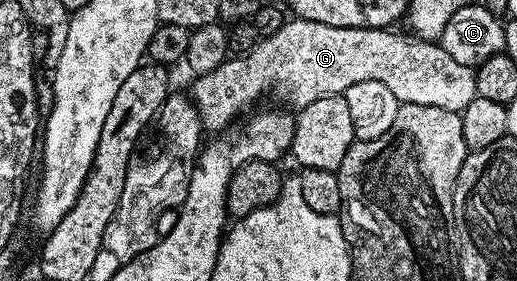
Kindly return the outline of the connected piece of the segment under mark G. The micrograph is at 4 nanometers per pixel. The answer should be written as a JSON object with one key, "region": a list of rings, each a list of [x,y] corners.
{"region":[[[294,16],[287,20],[272,36],[259,37],[246,54],[231,57],[212,72],[195,77],[192,101],[198,110],[201,123],[207,131],[222,130],[234,114],[241,110],[249,111],[254,101],[265,92],[266,86],[279,86],[290,94],[303,94],[303,99],[323,98],[326,94],[345,95],[352,84],[360,80],[380,80],[398,98],[399,103],[428,104],[432,108],[448,108],[461,112],[476,97],[475,67],[465,66],[448,52],[437,41],[424,42],[407,33],[393,34],[390,28],[369,30],[368,28],[336,28],[332,24],[316,24],[312,20]]]}

